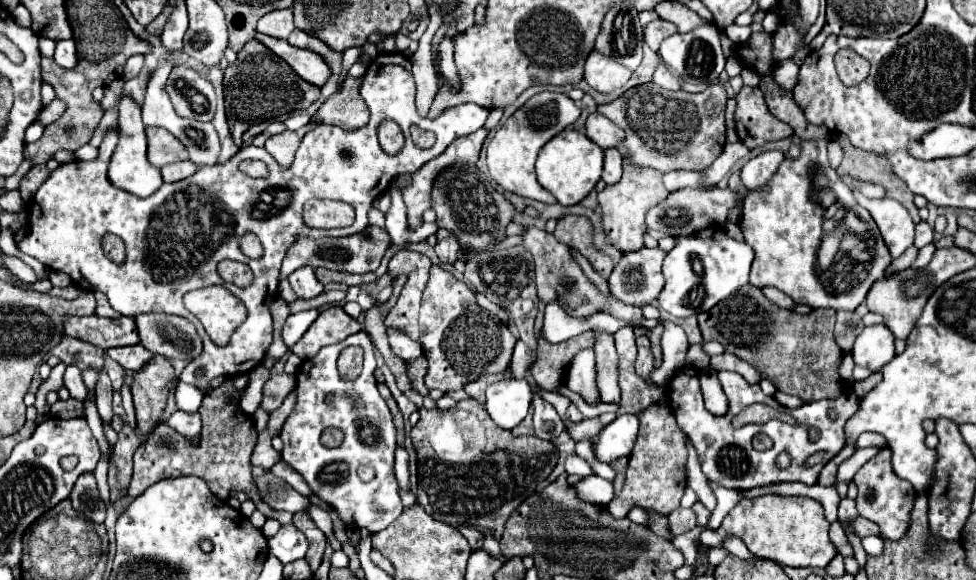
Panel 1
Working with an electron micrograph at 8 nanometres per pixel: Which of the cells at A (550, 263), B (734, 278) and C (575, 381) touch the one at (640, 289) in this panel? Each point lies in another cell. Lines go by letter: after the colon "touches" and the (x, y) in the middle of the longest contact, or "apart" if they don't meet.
A: touches (624, 301)
B: touches (663, 275)
C: apart

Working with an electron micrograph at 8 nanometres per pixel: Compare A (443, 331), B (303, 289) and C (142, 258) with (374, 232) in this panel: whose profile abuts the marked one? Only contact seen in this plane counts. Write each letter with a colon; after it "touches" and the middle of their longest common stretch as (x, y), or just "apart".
A: apart
B: touches (300, 267)
C: touches (315, 238)

